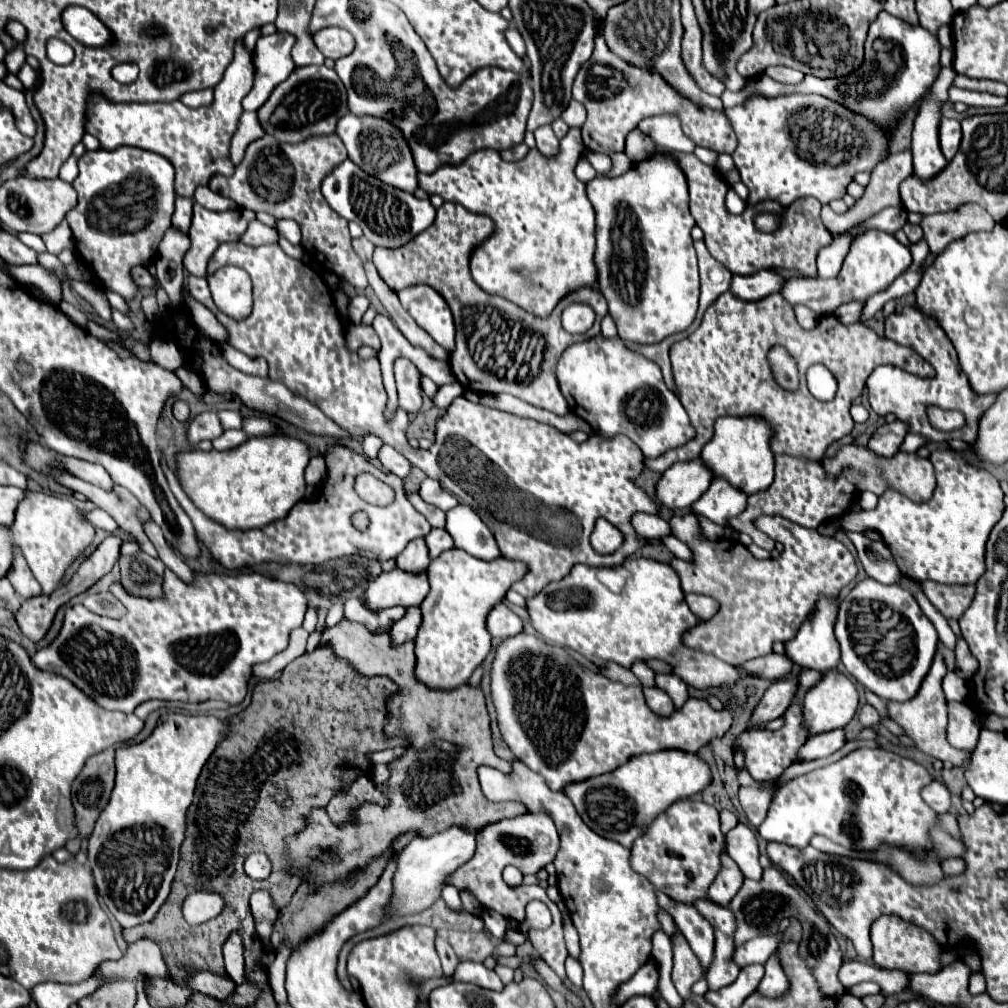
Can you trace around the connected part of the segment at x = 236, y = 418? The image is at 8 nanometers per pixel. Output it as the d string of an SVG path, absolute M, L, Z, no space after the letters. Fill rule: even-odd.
M219 411L223 429L241 429L241 415L237 411Z

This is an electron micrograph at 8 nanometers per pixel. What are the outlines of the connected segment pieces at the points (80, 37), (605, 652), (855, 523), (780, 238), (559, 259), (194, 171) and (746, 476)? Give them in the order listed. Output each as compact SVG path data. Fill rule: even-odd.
M69 5L63 11L63 27L83 45L91 47L105 47L113 43L113 33L103 25L99 17L95 17L89 9L83 9L79 5Z
M645 557L629 561L631 577L619 593L601 585L595 571L587 565L575 565L561 581L549 583L541 593L529 597L527 613L531 627L547 641L567 645L595 665L615 661L629 669L635 659L663 659L673 665L675 675L697 689L733 685L739 679L735 667L713 655L683 647L681 635L695 627L699 619L689 611L679 577L667 563Z
M933 451L931 461L937 475L937 487L929 501L915 505L901 493L889 489L879 497L879 503L873 511L861 511L859 515L841 517L841 527L845 527L845 531L859 531L859 533L869 527L875 529L889 547L889 551L893 553L893 557L897 557L895 561L901 573L909 579L915 581L933 579L937 583L947 583L947 585L953 583L975 585L977 579L985 573L985 543L989 539L993 525L1003 515L1003 491L999 487L999 481L991 473L967 465L967 461L953 451Z
M673 153L675 159L687 159L687 183L689 183L689 195L691 205L689 211L695 219L695 223L705 233L705 245L709 253L723 263L731 273L737 275L753 275L761 269L771 267L783 267L783 269L795 269L803 277L817 277L817 253L827 247L833 237L827 231L827 227L821 221L821 203L811 197L797 199L789 207L781 207L779 203L759 203L755 207L747 207L741 215L731 215L725 207L725 195L727 195L727 181L721 177L715 167L701 163L695 155L687 153ZM757 213L773 213L777 215L779 227L773 233L761 233L755 227L755 215Z
M569 129L561 139L559 153L553 157L541 155L537 149L521 161L507 163L497 151L483 149L469 155L459 165L443 165L435 173L417 173L419 187L429 195L441 195L445 201L455 201L475 215L487 215L495 221L495 231L471 253L473 281L487 293L517 303L535 317L549 317L557 303L581 287L595 287L595 211L587 199L585 183L575 177L575 165L583 151L581 129Z
M241 41L235 45L235 59L225 71L225 77L215 87L215 101L207 107L191 109L181 101L175 103L113 103L103 95L89 95L85 109L85 129L97 137L101 149L115 149L131 145L163 155L175 167L175 193L179 197L193 197L199 185L207 185L213 175L231 177L235 165L229 157L231 139L243 115L243 97L251 91L253 67L251 53L243 49Z
M719 417L713 439L703 447L701 459L713 477L729 481L745 495L767 489L773 483L773 453L769 449L771 427L759 417Z

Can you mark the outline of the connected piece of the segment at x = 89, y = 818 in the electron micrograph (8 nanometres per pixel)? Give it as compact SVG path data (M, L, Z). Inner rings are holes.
M105 749L91 759L87 759L81 775L73 781L73 807L77 813L77 827L79 837L69 841L65 847L71 855L79 853L81 837L91 835L93 825L101 813L101 809L107 805L113 779L115 779L115 763L113 763L113 749Z

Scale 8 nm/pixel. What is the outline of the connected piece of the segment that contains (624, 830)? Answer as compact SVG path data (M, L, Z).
M663 749L659 753L635 755L609 773L577 783L567 783L563 793L573 801L579 817L589 829L631 849L633 841L647 831L649 823L653 823L655 815L665 813L667 807L679 799L701 793L711 783L711 779L709 763L697 753Z

